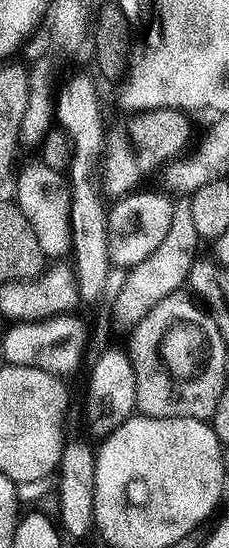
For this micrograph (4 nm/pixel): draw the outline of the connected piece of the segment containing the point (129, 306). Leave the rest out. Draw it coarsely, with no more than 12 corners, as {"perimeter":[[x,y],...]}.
{"perimeter":[[189,200],[174,201],[160,247],[117,286],[118,331],[133,331],[189,282],[199,260]]}

